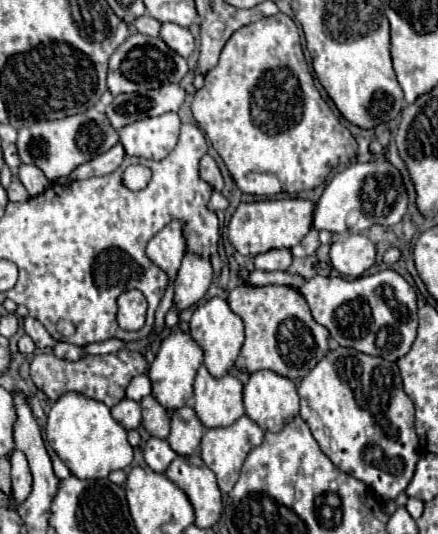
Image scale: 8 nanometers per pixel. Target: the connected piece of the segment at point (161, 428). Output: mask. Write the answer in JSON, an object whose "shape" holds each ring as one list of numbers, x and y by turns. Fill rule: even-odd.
{"shape":[[153,396,143,398,139,404,143,410,143,422,141,422,143,428,151,436,165,440,169,436,169,428,171,428,171,418,169,418,167,410]]}

